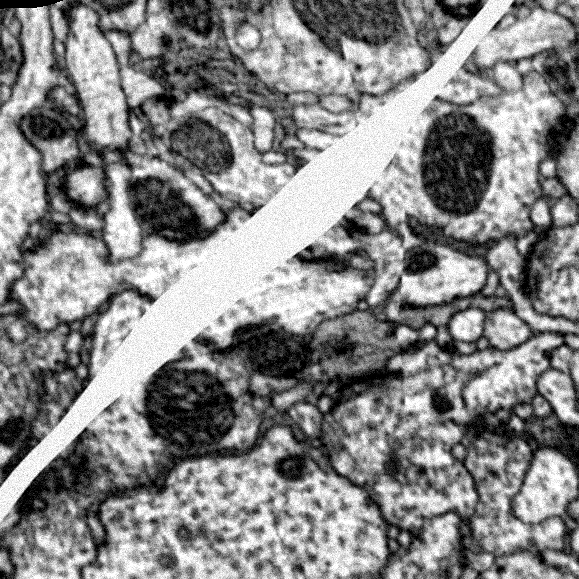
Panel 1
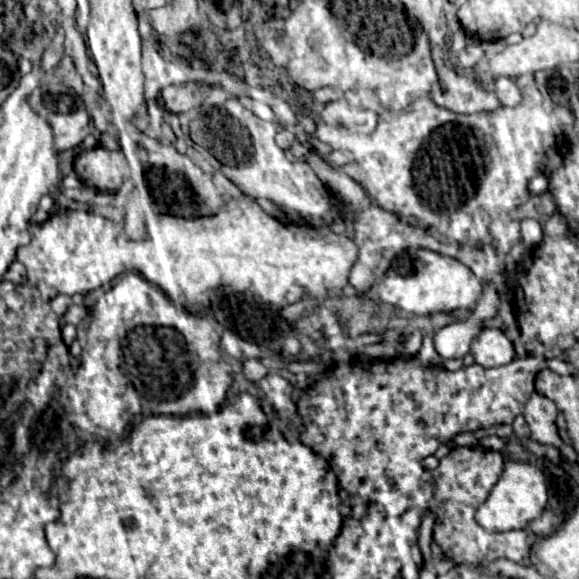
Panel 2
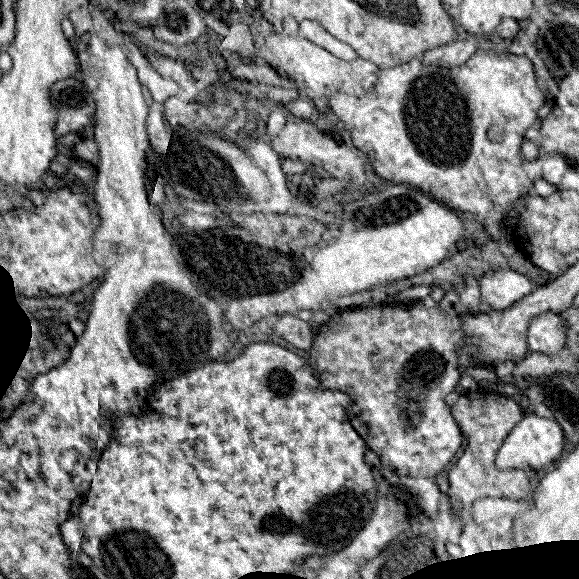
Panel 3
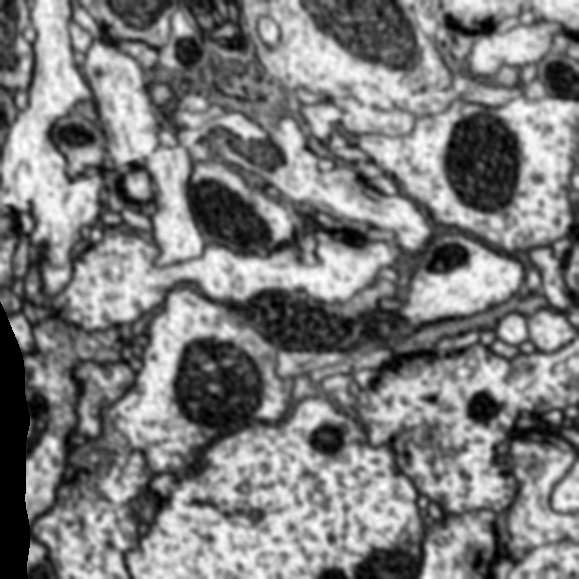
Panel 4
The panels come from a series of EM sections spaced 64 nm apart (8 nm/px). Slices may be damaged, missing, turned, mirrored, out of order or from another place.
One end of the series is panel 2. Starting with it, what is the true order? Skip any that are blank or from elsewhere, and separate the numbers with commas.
2, 1, 4, 3

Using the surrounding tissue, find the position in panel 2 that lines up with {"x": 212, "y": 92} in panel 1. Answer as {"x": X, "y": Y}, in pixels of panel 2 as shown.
{"x": 236, "y": 85}

